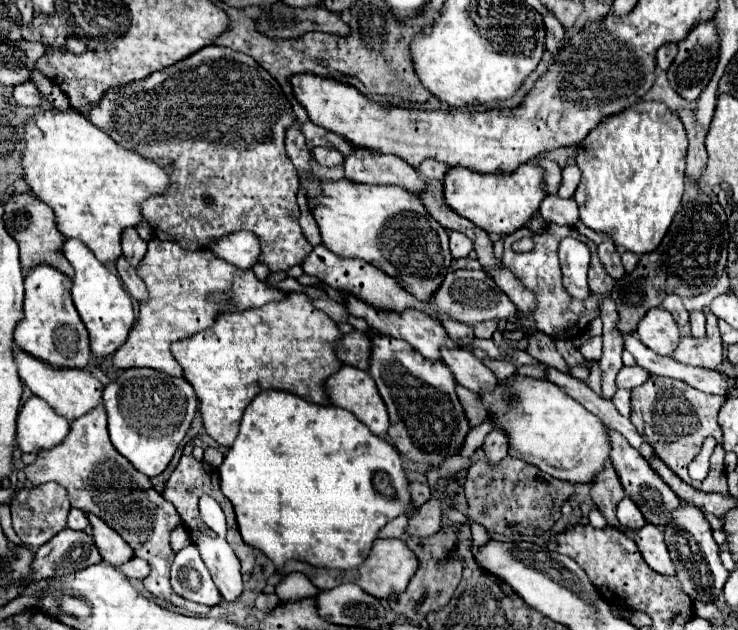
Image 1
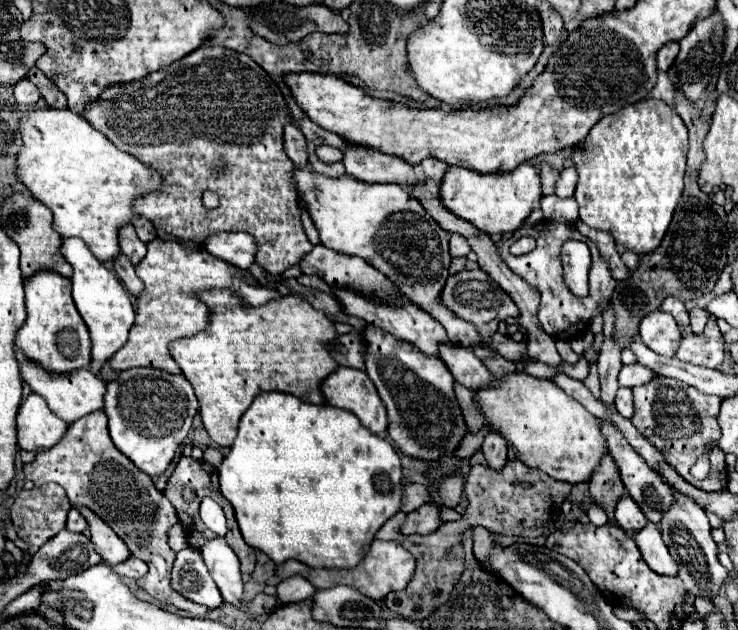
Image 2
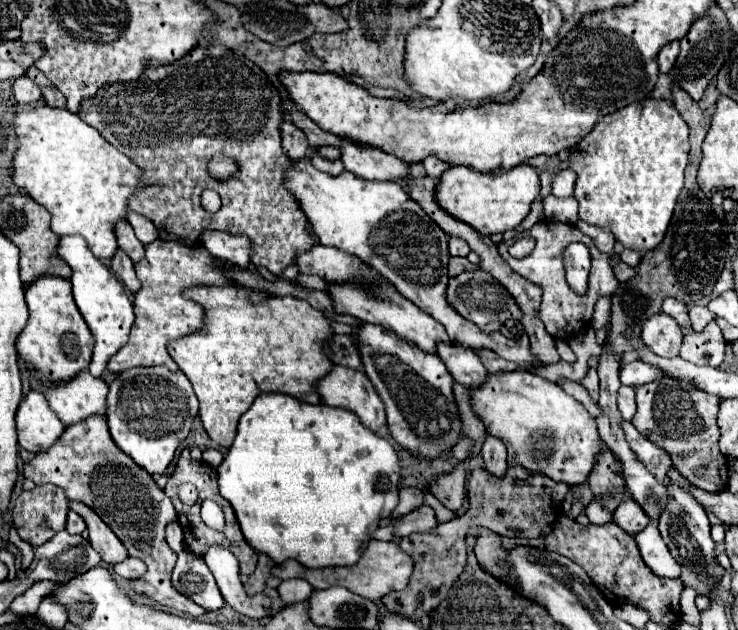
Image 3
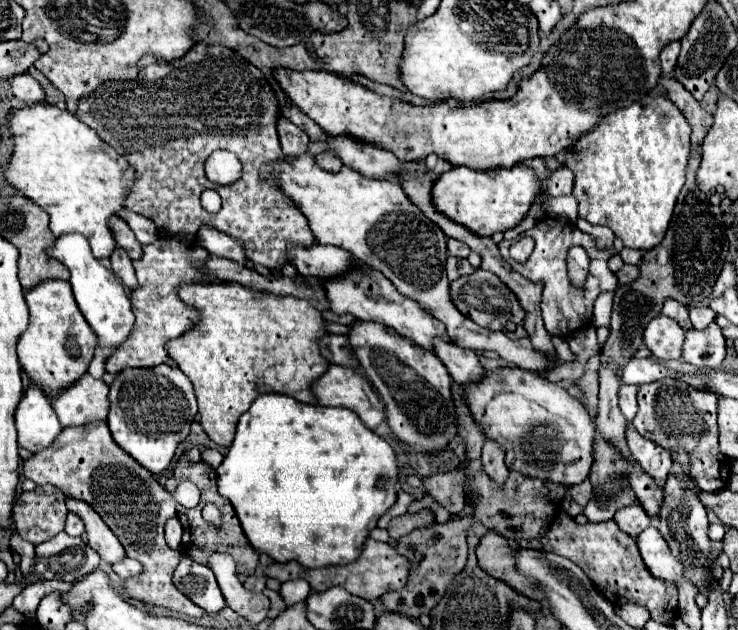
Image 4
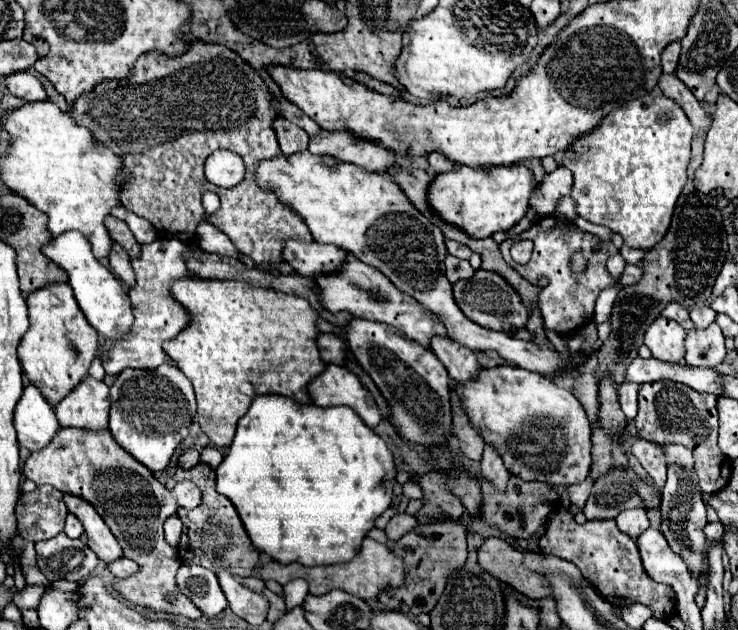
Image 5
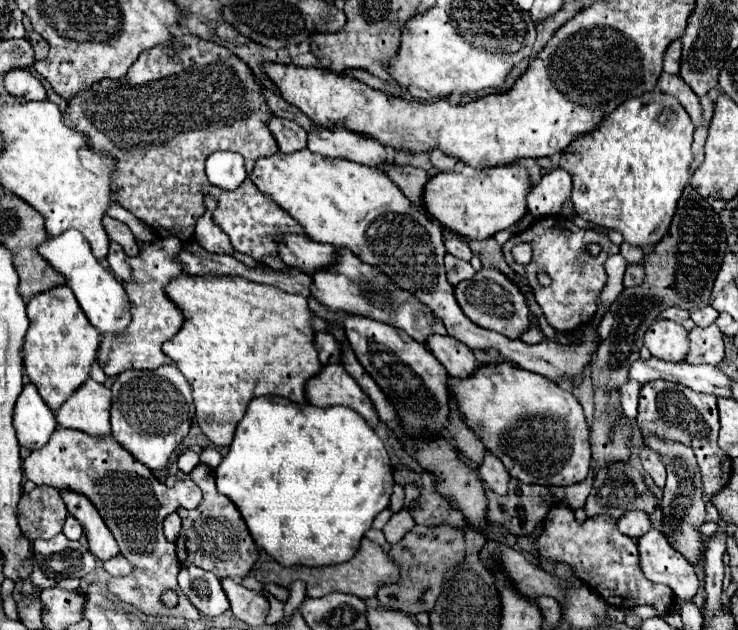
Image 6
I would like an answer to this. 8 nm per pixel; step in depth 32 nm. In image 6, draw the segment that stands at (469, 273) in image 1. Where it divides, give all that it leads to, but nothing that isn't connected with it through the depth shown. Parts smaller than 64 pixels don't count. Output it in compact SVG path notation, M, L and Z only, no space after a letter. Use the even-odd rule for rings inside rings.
M486 268L474 274L472 280L464 280L454 288L456 300L462 312L480 328L494 330L510 340L518 340L530 328L530 310L522 290L500 270Z

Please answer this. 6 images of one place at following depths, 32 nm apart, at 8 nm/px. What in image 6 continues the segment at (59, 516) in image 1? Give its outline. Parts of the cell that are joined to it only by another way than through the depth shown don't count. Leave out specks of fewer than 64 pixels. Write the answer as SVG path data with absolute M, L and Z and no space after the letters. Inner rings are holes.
M38 486L22 494L18 504L18 522L22 532L30 538L52 538L62 532L66 520L66 506L56 488Z

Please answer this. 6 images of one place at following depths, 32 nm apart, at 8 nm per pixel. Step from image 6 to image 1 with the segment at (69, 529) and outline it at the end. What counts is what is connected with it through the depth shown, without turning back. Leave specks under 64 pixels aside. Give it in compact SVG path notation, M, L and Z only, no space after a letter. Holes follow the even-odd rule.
M72 508L70 514L68 514L68 528L72 528L72 530L86 530L86 526L88 526L86 514L82 510L78 510L78 508Z

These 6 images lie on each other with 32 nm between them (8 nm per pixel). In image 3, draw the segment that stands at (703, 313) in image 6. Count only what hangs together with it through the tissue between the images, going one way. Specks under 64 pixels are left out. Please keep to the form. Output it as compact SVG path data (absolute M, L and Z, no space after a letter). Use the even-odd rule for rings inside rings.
M692 306L690 308L690 322L692 322L692 328L696 330L696 332L700 332L700 330L704 330L704 326L710 322L710 320L714 320L716 316L712 316L712 312L708 310L708 308L704 308L704 306Z

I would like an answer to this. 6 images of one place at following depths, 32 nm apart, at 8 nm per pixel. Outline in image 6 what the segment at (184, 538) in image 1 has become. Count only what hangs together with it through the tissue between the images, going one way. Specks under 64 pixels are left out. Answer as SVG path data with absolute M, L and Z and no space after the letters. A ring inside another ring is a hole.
M172 512L166 520L164 520L164 534L170 542L174 542L178 538L180 532L180 516L176 512Z

